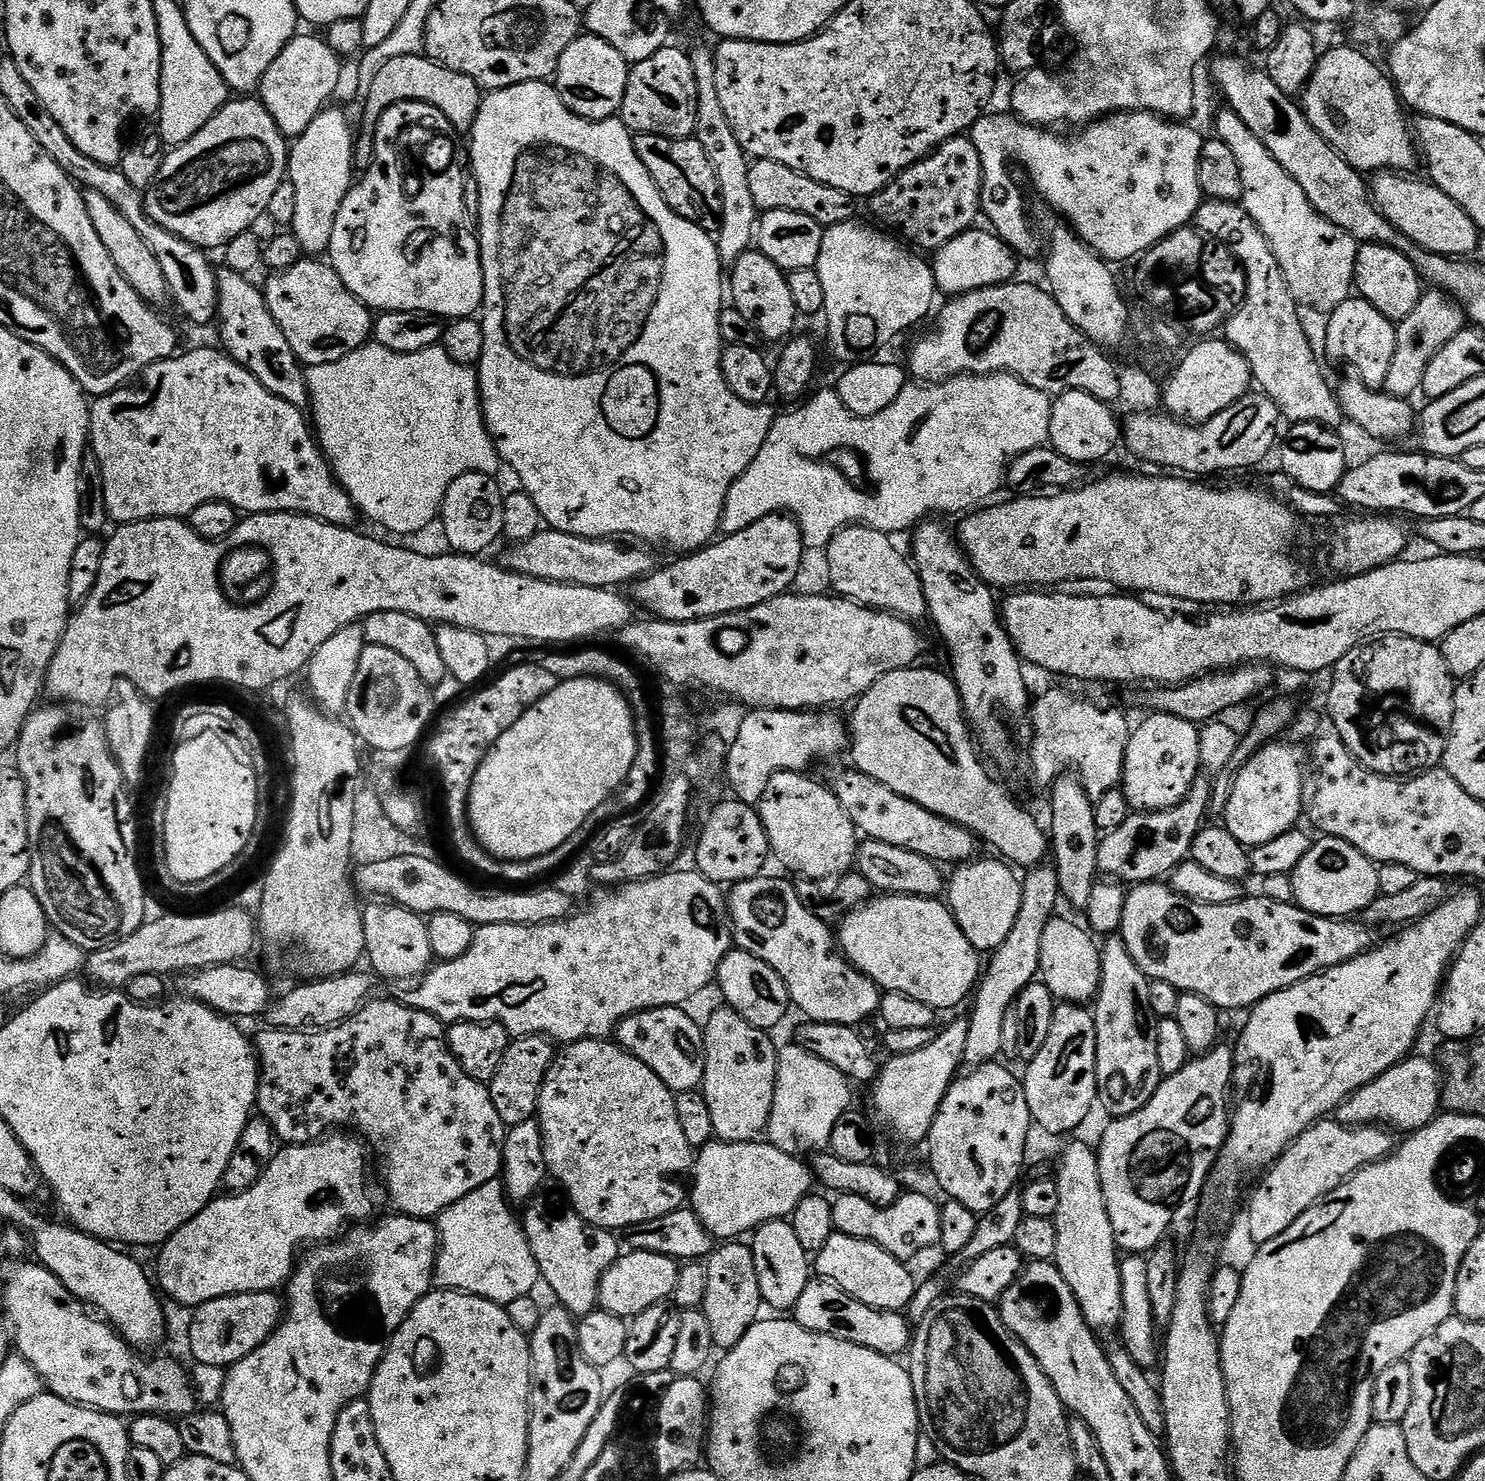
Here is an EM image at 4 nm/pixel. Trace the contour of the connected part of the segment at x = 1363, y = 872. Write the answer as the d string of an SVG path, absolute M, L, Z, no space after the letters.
M1321 835L1319 839L1313 843L1310 850L1306 850L1306 858L1302 858L1302 862L1298 862L1298 866L1290 874L1294 886L1296 907L1305 908L1306 911L1313 912L1315 916L1331 916L1333 918L1352 918L1355 917L1355 912L1356 915L1363 913L1364 908L1370 906L1370 902L1374 902L1374 898L1380 895L1379 867L1369 856L1362 854L1362 850L1350 846L1350 842L1342 842L1342 838Z

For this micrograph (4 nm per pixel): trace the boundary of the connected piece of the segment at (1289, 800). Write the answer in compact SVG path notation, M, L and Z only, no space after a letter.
M1291 742L1280 743L1268 743L1250 758L1250 762L1237 774L1229 804L1222 813L1223 827L1228 828L1230 834L1234 834L1234 838L1249 849L1293 831L1306 808L1304 768L1300 765L1304 756L1306 760L1305 749Z

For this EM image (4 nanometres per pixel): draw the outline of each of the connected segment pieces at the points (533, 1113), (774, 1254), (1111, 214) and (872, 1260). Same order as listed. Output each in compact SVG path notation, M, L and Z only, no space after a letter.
M517 1036L509 1043L506 1054L502 1054L502 1066L498 1066L498 1074L487 1081L490 1102L494 1102L494 1110L498 1110L498 1115L508 1128L537 1119L542 1082L546 1082L546 1074L557 1055L557 1045L546 1036Z
M787 1219L771 1220L761 1224L750 1236L750 1247L754 1254L754 1267L758 1269L758 1290L761 1301L772 1308L777 1308L777 1313L784 1314L787 1310L795 1309L798 1297L802 1290L806 1290L810 1279L810 1253L798 1242L798 1234L794 1234L794 1226Z
M1114 112L1111 116L1101 116L1099 120L1093 120L1091 124L1081 127L1077 136L1059 136L1059 131L1038 128L1034 124L1027 124L1025 120L1017 118L1015 115L991 116L985 114L976 121L970 129L970 138L974 142L974 150L978 150L978 158L982 158L982 194L980 195L980 211L983 219L988 219L991 231L1000 237L1015 252L1017 257L1041 255L1042 244L1036 241L1036 236L1032 233L1032 224L1028 221L1028 208L1024 205L1024 192L1020 189L1018 181L1012 177L1012 156L1028 171L1028 176L1032 179L1032 188L1045 200L1047 207L1051 209L1057 217L1062 218L1089 248L1098 256L1104 257L1109 262L1116 260L1132 260L1143 257L1144 253L1150 251L1156 244L1167 240L1172 233L1180 228L1187 228L1195 221L1196 212L1202 203L1202 193L1200 191L1200 159L1204 153L1205 133L1202 134L1196 128L1191 128L1188 122L1177 122L1172 118L1165 118L1156 115L1155 112Z
M833 1231L832 1236L826 1238L826 1246L822 1246L822 1250L814 1256L814 1272L819 1279L834 1282L839 1288L846 1290L846 1294L858 1298L858 1302L866 1302L866 1306L874 1306L878 1310L887 1312L907 1309L909 1302L914 1298L918 1280L917 1277L912 1277L912 1272L908 1268L911 1267L905 1261L894 1258L894 1254L882 1250L882 1246L869 1240L850 1238L850 1234L837 1231Z

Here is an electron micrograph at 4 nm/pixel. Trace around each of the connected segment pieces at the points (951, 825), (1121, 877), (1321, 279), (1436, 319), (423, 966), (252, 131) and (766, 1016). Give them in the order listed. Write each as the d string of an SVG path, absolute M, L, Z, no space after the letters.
M848 766L845 772L834 773L830 787L861 837L913 851L940 866L963 866L977 855L978 840L970 830L918 806L918 802L910 802L910 798L902 798L902 794L894 794L890 786L882 786L882 782L857 772L855 767Z
M1201 774L1193 782L1192 789L1189 790L1186 799L1181 804L1177 804L1176 807L1168 808L1164 812L1136 812L1135 814L1129 814L1126 822L1122 826L1118 826L1118 830L1107 833L1099 841L1097 852L1099 871L1104 876L1105 874L1108 875L1105 877L1116 882L1123 882L1128 886L1150 884L1173 873L1180 864L1189 859L1194 838L1201 828L1205 827L1206 820L1204 820L1204 815L1209 815L1210 812L1212 785L1213 781L1207 775Z
M1232 109L1222 110L1216 118L1214 134L1217 139L1226 142L1242 169L1244 209L1270 242L1296 303L1302 308L1320 312L1322 316L1331 315L1342 302L1351 299L1359 241L1322 218L1310 205L1302 186L1278 165L1270 150L1246 126L1246 122Z
M1428 290L1421 295L1418 306L1410 310L1404 320L1396 324L1396 345L1394 362L1390 362L1390 374L1386 374L1383 391L1389 396L1412 398L1415 392L1422 389L1422 378L1426 378L1426 366L1454 338L1454 334L1463 332L1466 327L1466 313L1451 296L1439 291Z
M372 902L364 908L364 951L366 960L369 960L371 971L377 977L385 976L388 980L412 980L424 975L433 967L434 957L430 946L430 934L425 917L417 912L411 912L408 908L402 908L391 902Z
M259 98L229 99L228 103L218 110L218 114L214 114L214 118L210 118L210 122L206 122L206 126L202 126L202 130L198 130L198 134L194 134L194 138L190 138L185 144L175 145L175 147L169 151L172 153L170 153L169 156L167 153L167 155L161 159L156 180L152 184L152 187L147 189L144 204L148 208L150 218L154 222L158 222L158 226L170 230L170 234L174 234L178 238L190 242L201 250L209 250L208 248L223 249L229 241L238 238L246 231L255 229L257 227L255 224L258 223L260 219L261 221L265 219L268 207L270 206L270 197L274 195L274 190L278 190L278 186L288 175L289 151L289 141L284 136L282 130L278 128L278 124L271 116L270 110L266 108Z
M733 950L722 958L720 969L716 971L715 983L720 984L720 992L724 995L723 1003L733 1008L750 1026L758 1026L765 1030L773 1030L788 1016L790 1001L786 982L778 978L778 974L762 958L754 958L754 954Z

